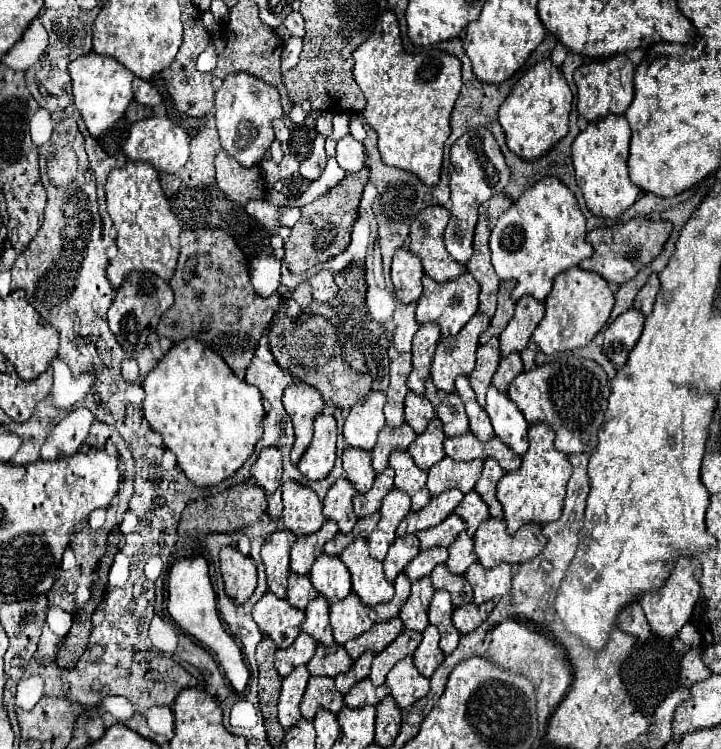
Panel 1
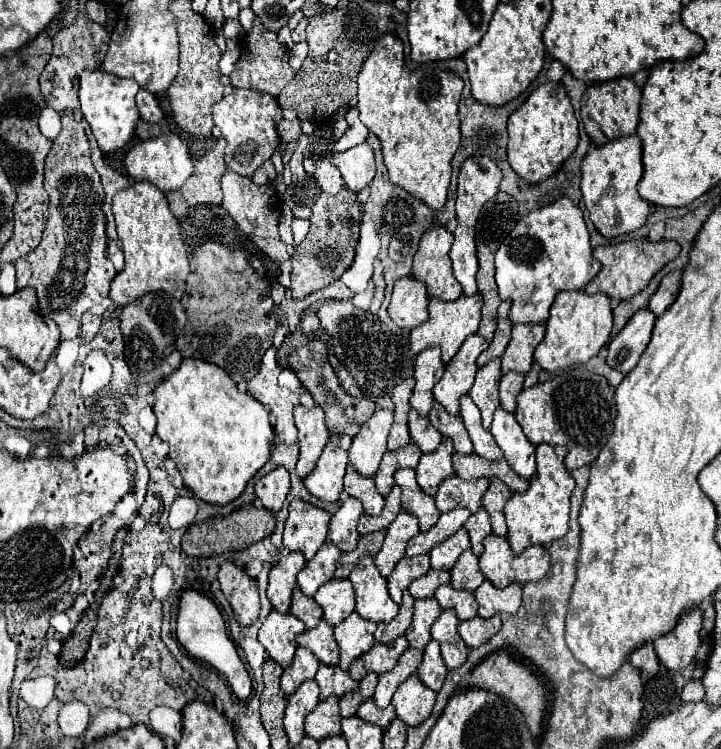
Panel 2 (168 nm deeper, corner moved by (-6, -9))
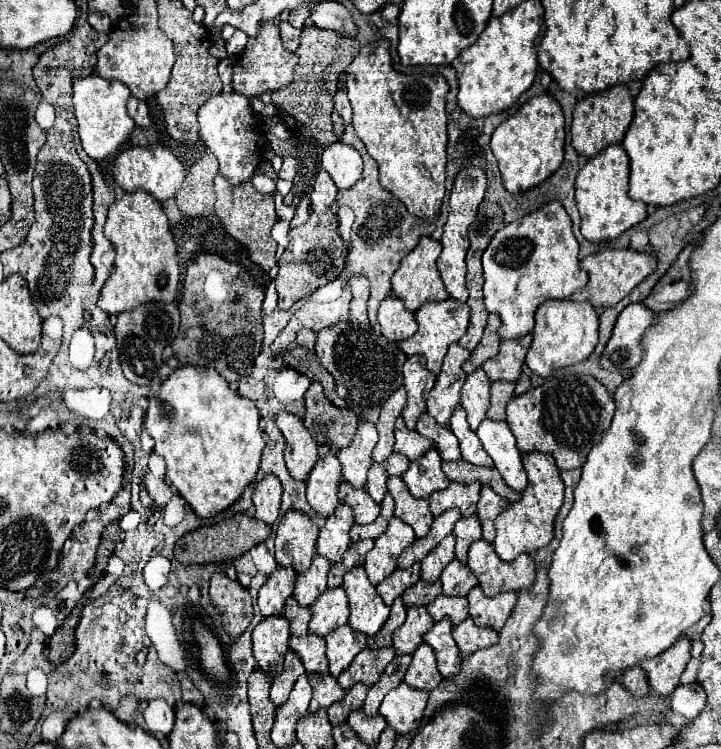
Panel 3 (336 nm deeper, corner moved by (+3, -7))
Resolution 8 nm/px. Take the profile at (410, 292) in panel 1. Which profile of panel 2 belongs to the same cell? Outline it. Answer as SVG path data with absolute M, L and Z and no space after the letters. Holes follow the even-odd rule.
M404 276L396 280L388 314L400 328L412 330L428 318L428 290L424 282L416 282L414 276Z

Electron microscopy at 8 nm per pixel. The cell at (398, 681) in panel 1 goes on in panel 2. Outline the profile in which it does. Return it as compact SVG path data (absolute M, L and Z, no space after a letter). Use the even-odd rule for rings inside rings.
M412 674L406 682L400 684L400 688L396 690L392 704L396 708L398 718L408 724L408 726L418 726L422 724L434 706L436 700L436 692L426 688L420 678L416 674Z

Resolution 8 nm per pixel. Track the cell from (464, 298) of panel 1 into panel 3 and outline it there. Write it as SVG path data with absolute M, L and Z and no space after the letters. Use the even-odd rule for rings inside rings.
M443 300L443 302L427 302L423 304L417 312L415 312L415 320L419 324L419 330L415 332L415 336L403 340L399 344L399 348L407 354L407 356L413 356L413 354L419 354L425 358L427 362L427 370L437 376L439 370L441 370L441 364L443 364L443 358L447 354L447 348L449 344L457 342L467 326L469 326L469 308L467 304L461 304L461 302L455 302L455 300Z

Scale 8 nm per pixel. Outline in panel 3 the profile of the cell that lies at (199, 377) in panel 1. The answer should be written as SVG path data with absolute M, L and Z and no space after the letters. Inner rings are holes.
M179 366L161 384L159 394L149 396L145 428L155 440L153 452L165 460L171 486L199 518L227 510L255 480L265 446L257 406L231 390L211 368Z

